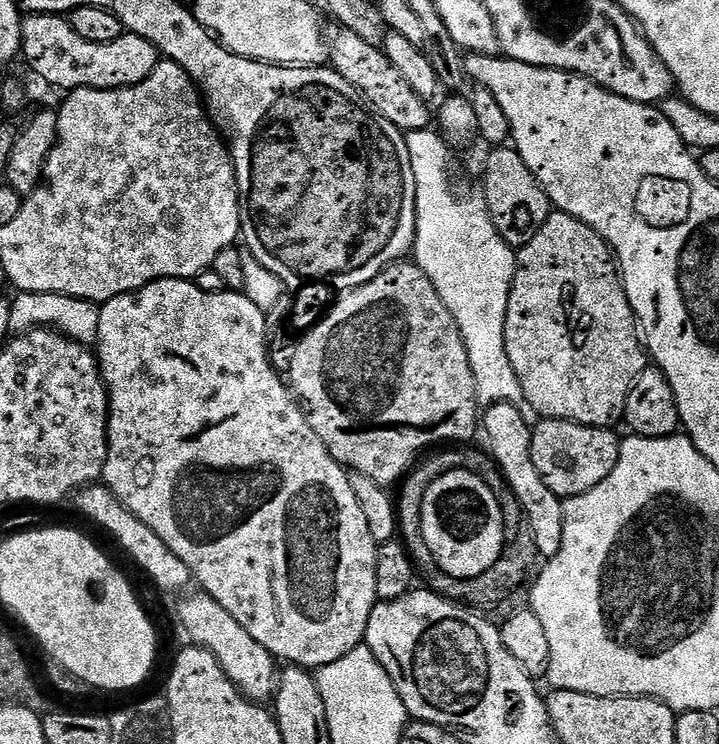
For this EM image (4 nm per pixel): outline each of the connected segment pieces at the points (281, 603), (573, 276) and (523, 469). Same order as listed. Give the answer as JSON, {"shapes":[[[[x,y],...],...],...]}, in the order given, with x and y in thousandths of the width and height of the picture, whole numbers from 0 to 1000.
{"shapes":[[[[216,376],[191,392],[146,403],[139,410],[136,454],[131,464],[134,488],[139,491],[153,539],[150,614],[142,645],[193,699],[203,702],[203,707],[209,707],[209,712],[214,712],[214,718],[220,718],[220,723],[225,723],[225,728],[253,750],[253,755],[259,755],[271,784],[278,784],[284,789],[280,792],[295,801],[298,809],[303,809],[309,820],[314,820],[314,825],[320,825],[320,831],[325,831],[331,841],[359,863],[359,868],[369,871],[385,888],[444,901],[459,890],[470,890],[470,884],[508,864],[509,841],[526,810],[520,782],[526,733],[515,718],[515,707],[509,707],[498,669],[492,669],[480,625],[471,624],[448,589],[437,583],[424,550],[409,536],[391,501],[388,505],[378,496],[378,484],[373,480],[373,440],[370,421],[359,417],[359,411],[353,411],[338,392],[313,390],[287,395],[287,390],[275,390],[266,376]]],[[[769,282],[759,293],[754,309],[732,325],[732,331],[718,339],[718,367],[712,375],[712,388],[704,417],[704,481],[709,481],[709,492],[715,492],[715,503],[720,503],[720,513],[726,513],[726,530],[743,546],[747,560],[759,565],[796,565],[800,570],[819,570],[828,575],[851,575],[855,565],[861,566],[868,556],[871,535],[896,495],[903,493],[904,480],[898,464],[887,445],[887,431],[876,406],[871,401],[871,390],[865,372],[854,353],[854,340],[828,309],[815,298],[798,293],[793,288]]],[[[680,543],[675,554],[679,555],[675,559],[672,555],[670,559],[670,581],[679,585],[677,601],[682,603],[682,612],[720,669],[727,698],[743,718],[743,728],[748,728],[752,749],[765,750],[776,745],[782,734],[784,672],[772,667],[765,653],[754,648],[754,637],[748,637],[743,626],[740,575],[712,543]]]]}

